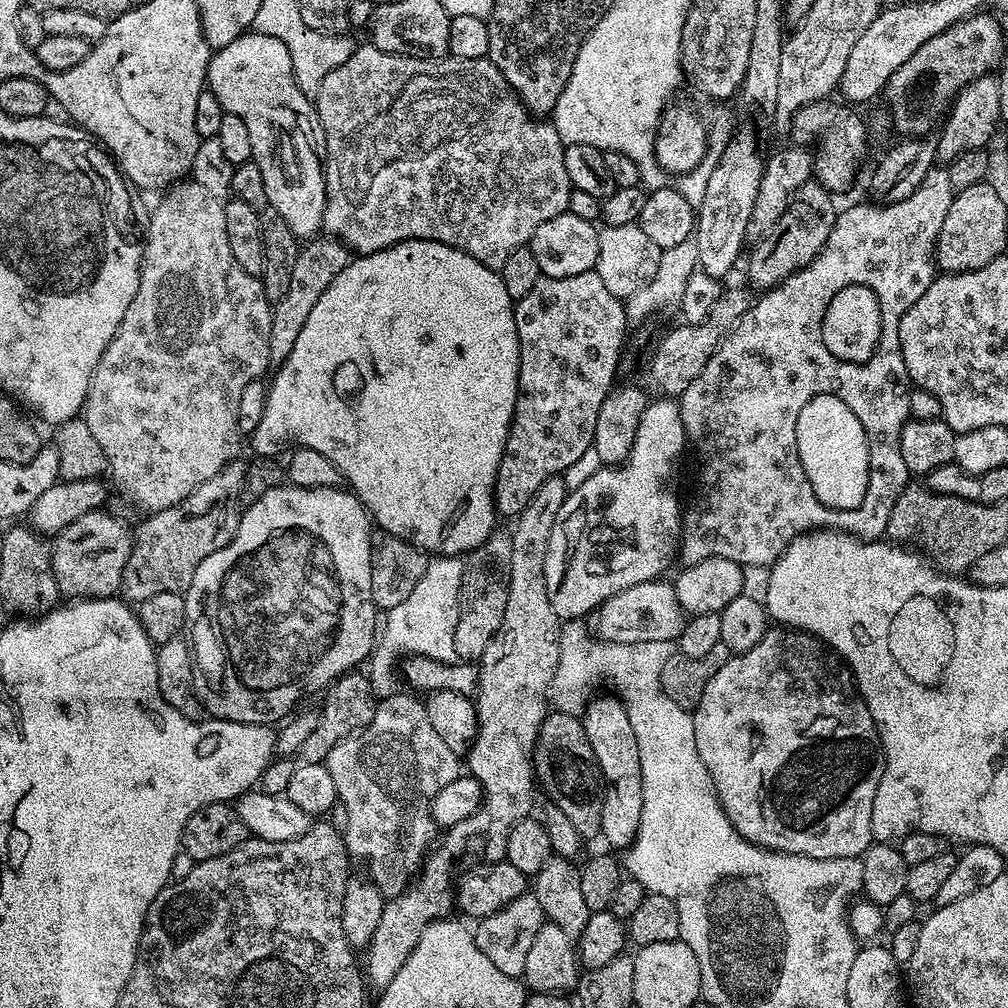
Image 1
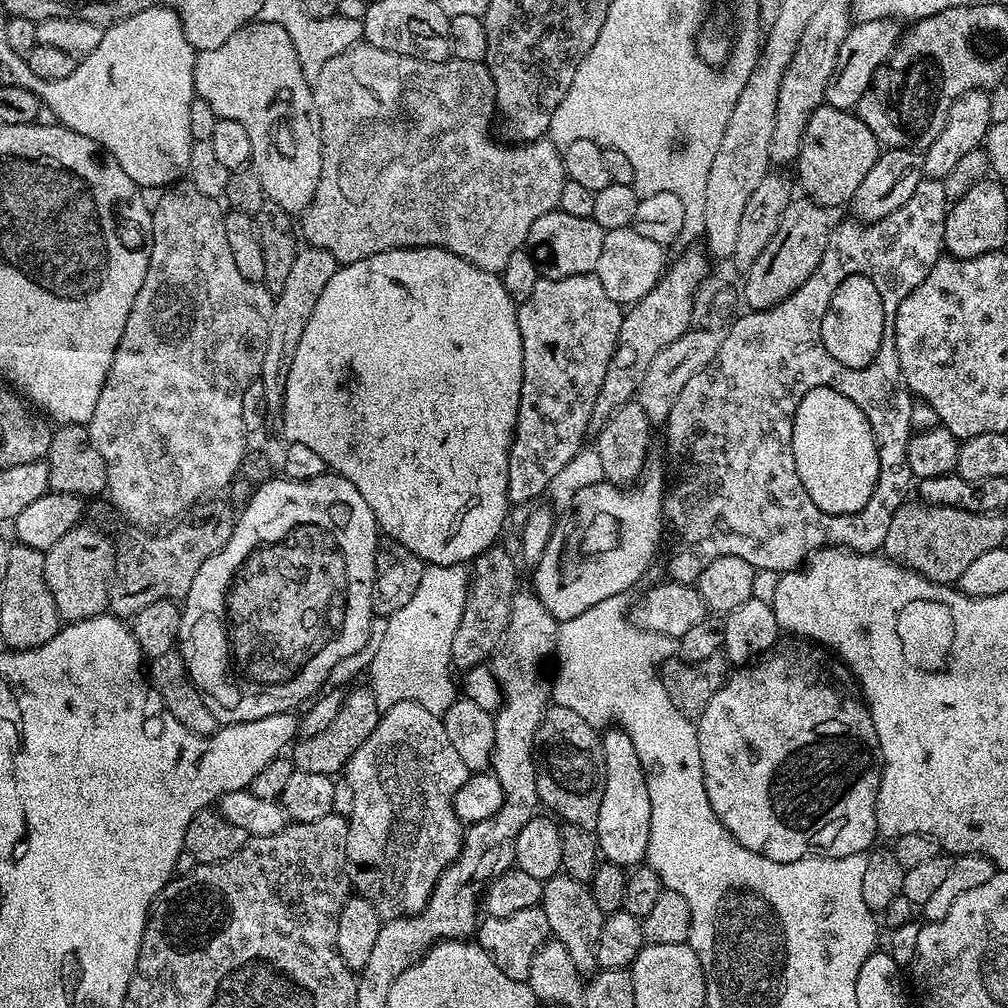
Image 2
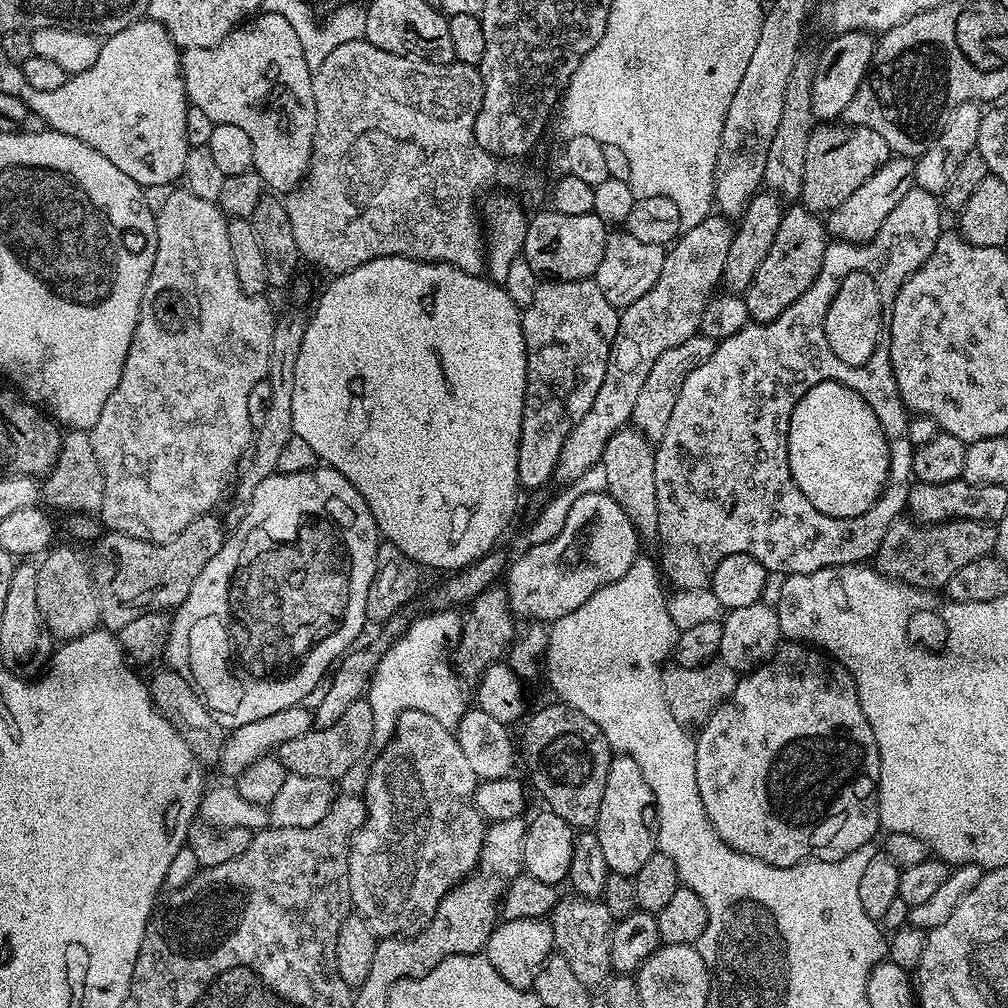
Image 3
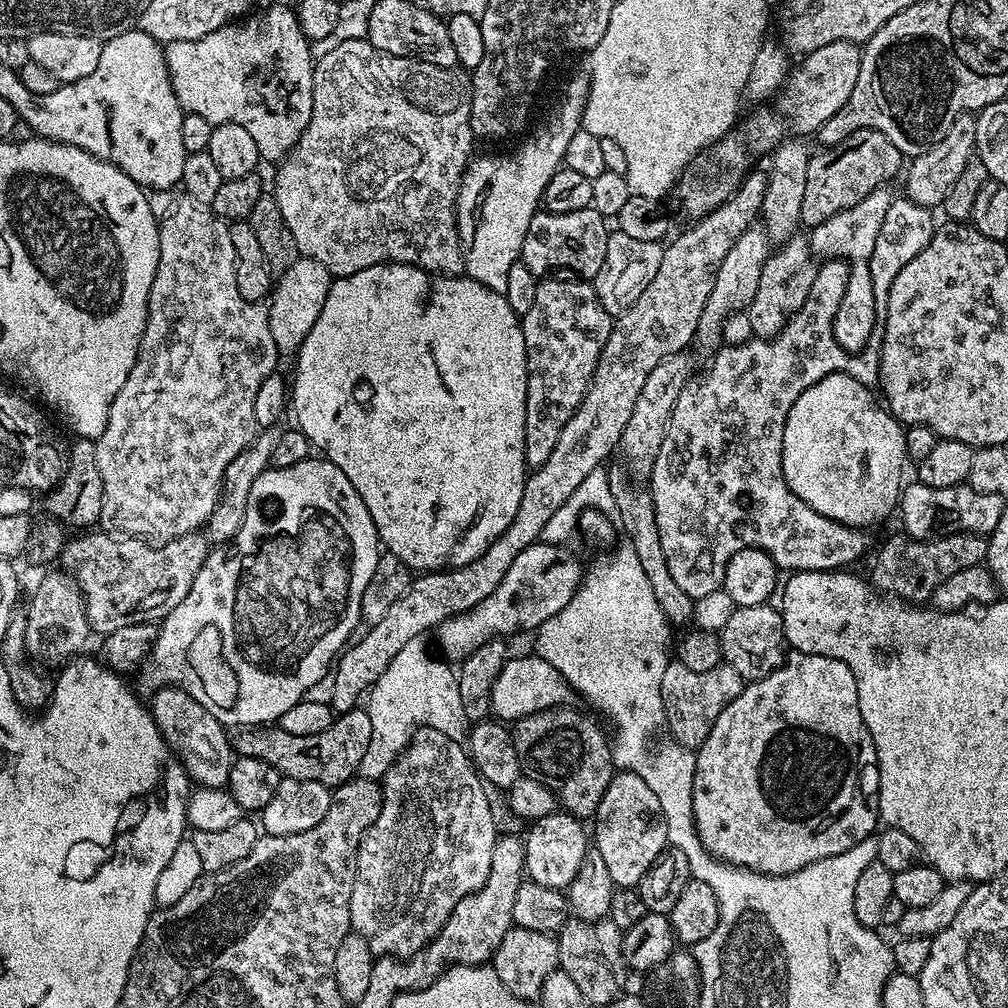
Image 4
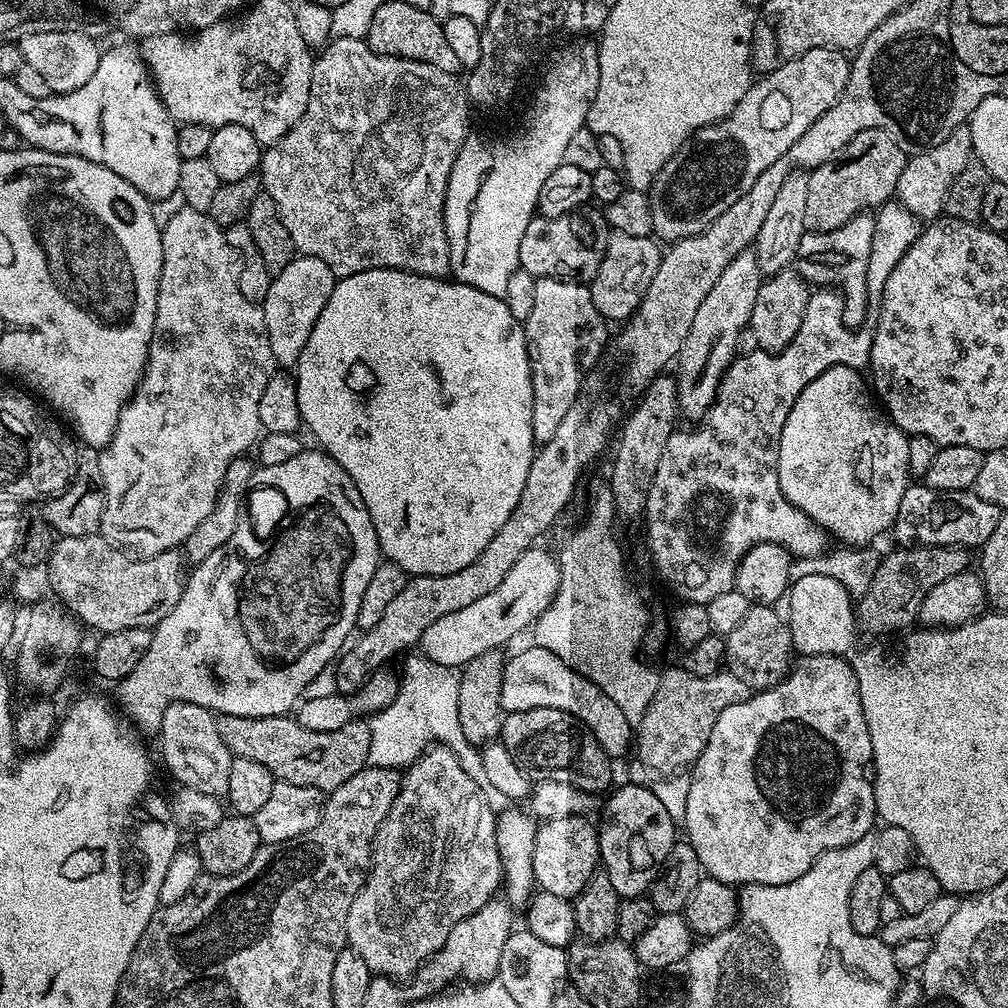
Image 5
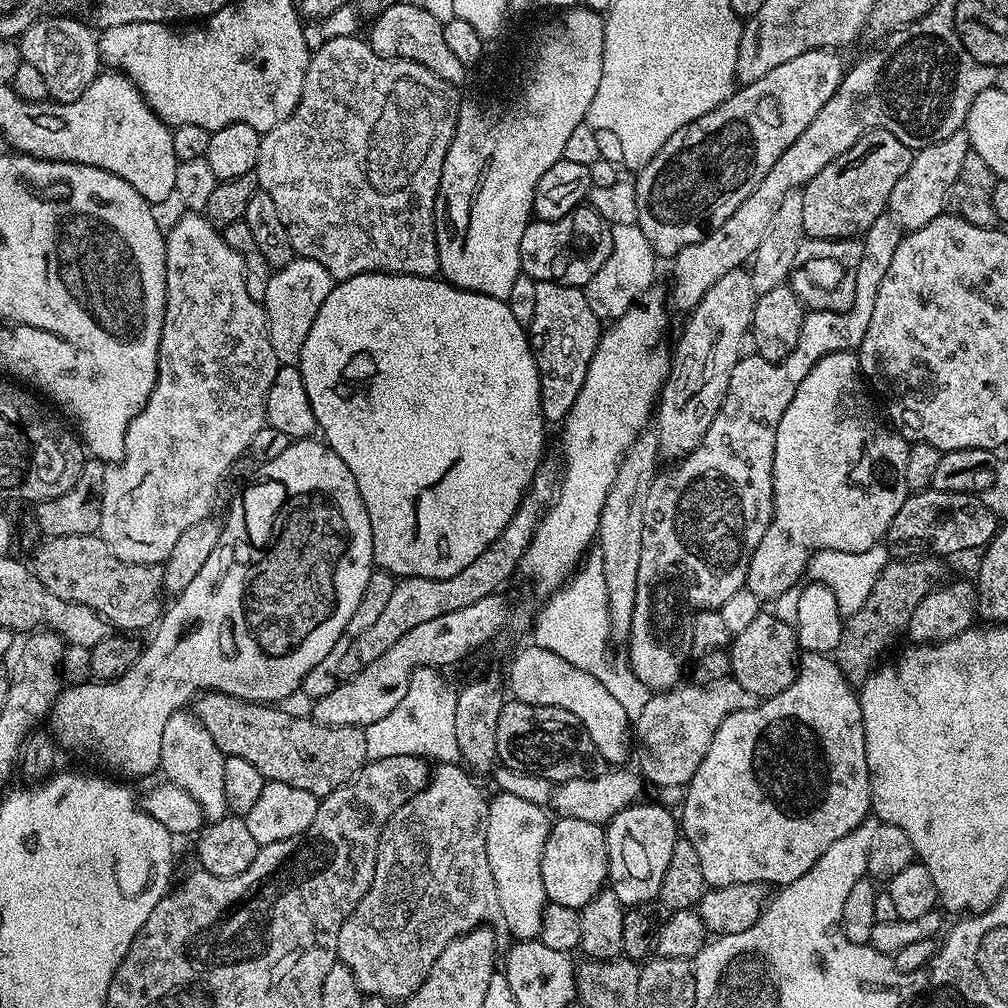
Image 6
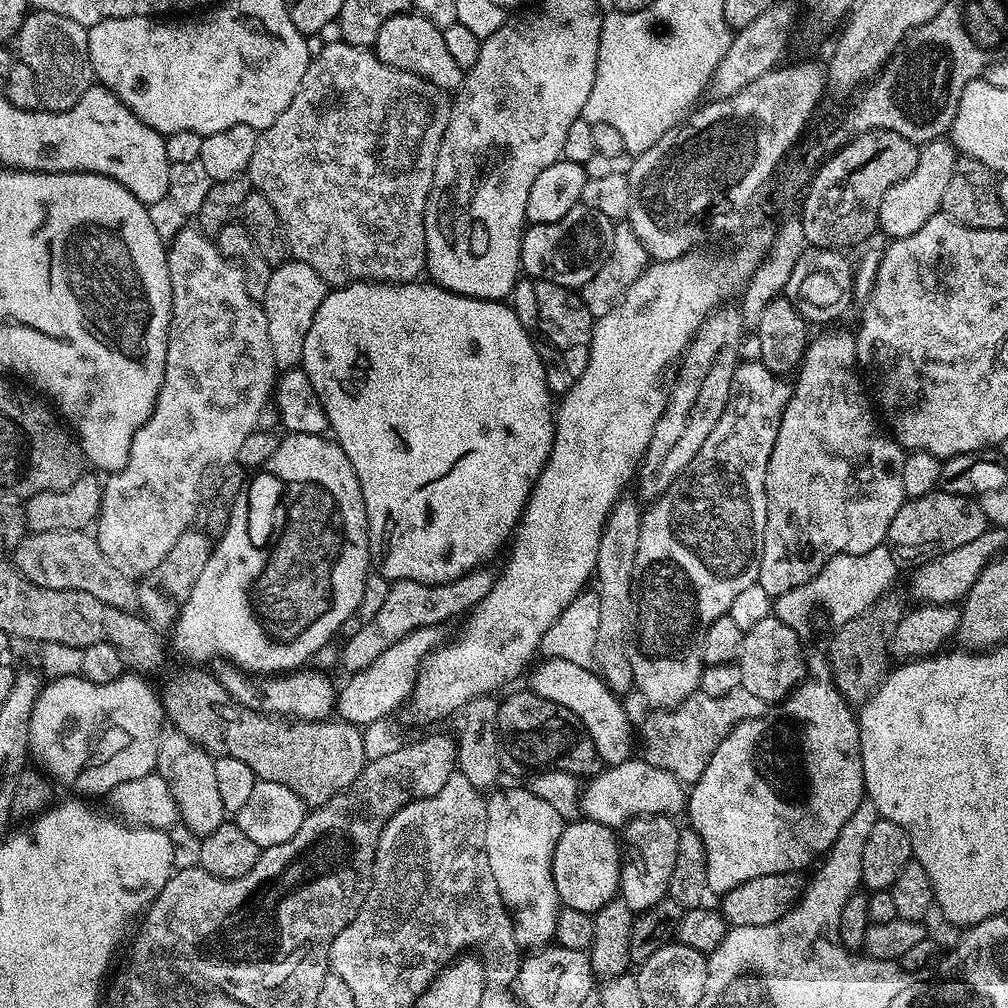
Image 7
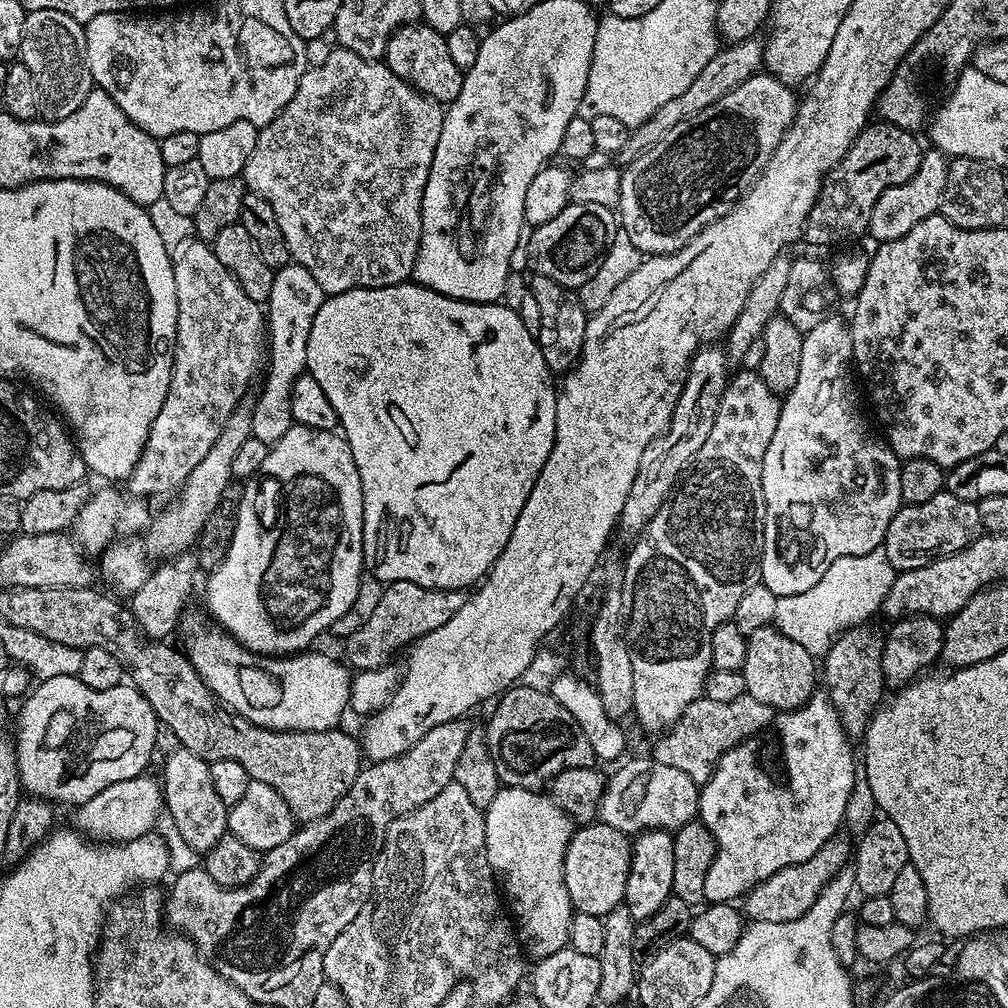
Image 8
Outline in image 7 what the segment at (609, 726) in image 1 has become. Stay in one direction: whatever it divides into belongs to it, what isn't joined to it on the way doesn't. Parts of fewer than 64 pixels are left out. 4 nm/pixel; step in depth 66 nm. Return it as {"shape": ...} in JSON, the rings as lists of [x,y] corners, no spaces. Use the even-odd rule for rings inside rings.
{"shape":[[[671,815],[639,816],[628,821],[622,829],[619,899],[630,906],[632,913],[644,912],[659,900],[665,899],[670,886],[670,873],[678,854],[680,828]]]}

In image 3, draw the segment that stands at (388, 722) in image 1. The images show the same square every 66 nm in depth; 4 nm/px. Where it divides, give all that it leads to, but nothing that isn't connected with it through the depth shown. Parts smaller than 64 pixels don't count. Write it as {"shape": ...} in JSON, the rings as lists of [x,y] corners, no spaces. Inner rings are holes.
{"shape":[[[406,710],[397,720],[396,732],[388,744],[379,749],[380,757],[376,761],[371,761],[368,777],[364,783],[362,799],[364,809],[368,811],[368,816],[362,822],[362,826],[352,836],[352,844],[348,847],[348,877],[350,878],[350,894],[352,895],[352,908],[355,915],[360,916],[370,926],[372,933],[377,938],[387,938],[390,936],[416,936],[438,914],[438,906],[442,898],[456,884],[461,884],[467,876],[476,871],[476,865],[480,862],[480,851],[484,841],[486,831],[486,821],[475,806],[474,797],[478,779],[471,770],[468,759],[462,755],[462,746],[458,746],[455,731],[446,726],[442,726],[436,718],[424,714],[421,710]]]}

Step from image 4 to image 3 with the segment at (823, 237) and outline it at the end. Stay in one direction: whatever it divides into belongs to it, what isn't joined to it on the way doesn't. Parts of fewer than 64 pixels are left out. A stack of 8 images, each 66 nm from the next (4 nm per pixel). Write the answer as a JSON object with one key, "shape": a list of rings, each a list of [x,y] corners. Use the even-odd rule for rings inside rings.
{"shape":[[[893,155],[878,171],[870,174],[870,178],[866,178],[866,182],[862,182],[862,186],[858,186],[858,190],[854,190],[854,194],[850,194],[846,202],[842,202],[842,206],[827,213],[827,235],[832,240],[850,240],[853,244],[872,240],[878,234],[878,230],[882,230],[882,222],[890,218],[890,210],[894,210],[894,206],[898,206],[898,202],[906,198],[906,194],[914,187],[915,182],[915,159]]]}

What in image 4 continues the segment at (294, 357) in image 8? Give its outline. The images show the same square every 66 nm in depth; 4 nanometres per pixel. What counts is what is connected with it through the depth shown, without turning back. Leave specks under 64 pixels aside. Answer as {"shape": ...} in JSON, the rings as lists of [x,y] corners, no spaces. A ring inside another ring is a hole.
{"shape":[[[300,257],[290,269],[282,272],[275,281],[268,300],[268,321],[277,353],[295,355],[314,322],[322,312],[333,282],[332,274],[320,262]]]}

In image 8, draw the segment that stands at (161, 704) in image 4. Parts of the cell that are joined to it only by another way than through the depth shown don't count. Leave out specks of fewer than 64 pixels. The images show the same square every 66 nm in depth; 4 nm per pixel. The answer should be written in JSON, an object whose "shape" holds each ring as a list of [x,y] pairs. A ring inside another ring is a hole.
{"shape":[[[177,747],[164,760],[164,776],[162,775],[162,791],[164,806],[168,814],[174,818],[179,833],[186,838],[186,843],[199,854],[210,851],[228,832],[229,805],[218,798],[214,791],[214,782],[210,778],[209,761],[198,758],[198,754],[190,754],[190,750]]]}

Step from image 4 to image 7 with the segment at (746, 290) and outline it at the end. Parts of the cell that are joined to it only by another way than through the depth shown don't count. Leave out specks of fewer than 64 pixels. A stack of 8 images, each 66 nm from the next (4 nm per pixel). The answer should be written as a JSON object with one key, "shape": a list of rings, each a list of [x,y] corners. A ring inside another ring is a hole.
{"shape":[[[736,306],[717,308],[698,326],[694,338],[680,357],[680,370],[672,383],[672,391],[668,393],[668,405],[662,418],[658,418],[650,446],[638,465],[641,501],[657,500],[671,486],[674,478],[678,478],[678,474],[685,472],[690,462],[694,462],[694,454],[702,450],[702,442],[706,442],[706,438],[710,438],[710,430],[718,426],[718,418],[722,418],[722,410],[726,410],[726,402],[730,398],[730,382],[738,363],[740,341],[745,335],[746,325]]]}

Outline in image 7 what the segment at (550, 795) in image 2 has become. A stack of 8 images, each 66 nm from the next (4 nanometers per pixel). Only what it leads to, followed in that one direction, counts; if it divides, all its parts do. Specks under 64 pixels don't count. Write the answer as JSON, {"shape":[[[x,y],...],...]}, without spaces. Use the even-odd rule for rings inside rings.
{"shape":[[[525,690],[516,692],[513,696],[503,697],[500,700],[500,713],[498,714],[498,738],[500,739],[500,767],[505,773],[516,776],[519,772],[533,774],[548,769],[560,769],[569,772],[577,778],[591,778],[597,776],[602,770],[602,761],[586,726],[566,706],[558,702],[550,702],[542,698],[537,692]]]}

